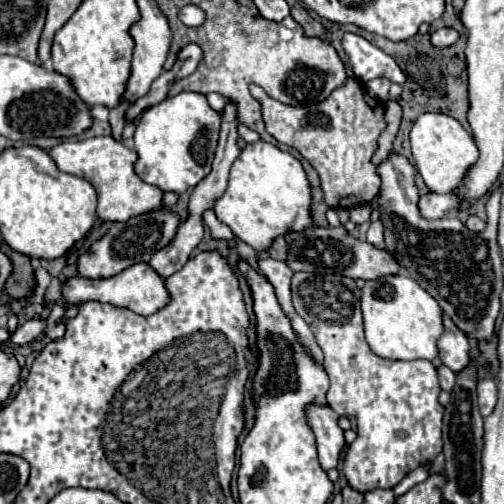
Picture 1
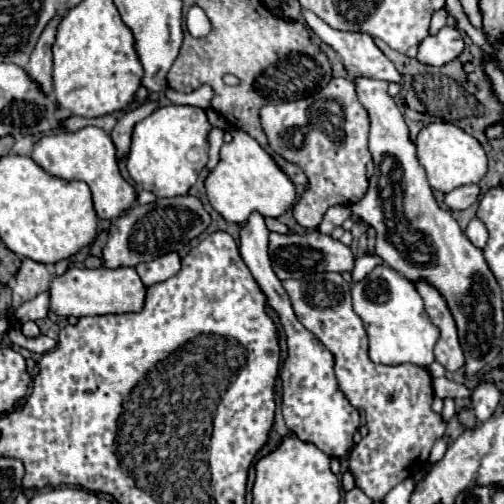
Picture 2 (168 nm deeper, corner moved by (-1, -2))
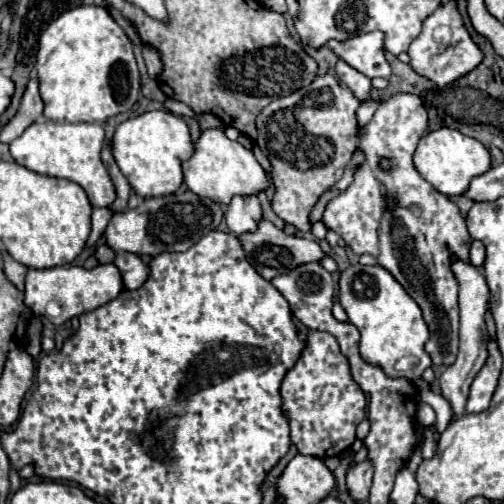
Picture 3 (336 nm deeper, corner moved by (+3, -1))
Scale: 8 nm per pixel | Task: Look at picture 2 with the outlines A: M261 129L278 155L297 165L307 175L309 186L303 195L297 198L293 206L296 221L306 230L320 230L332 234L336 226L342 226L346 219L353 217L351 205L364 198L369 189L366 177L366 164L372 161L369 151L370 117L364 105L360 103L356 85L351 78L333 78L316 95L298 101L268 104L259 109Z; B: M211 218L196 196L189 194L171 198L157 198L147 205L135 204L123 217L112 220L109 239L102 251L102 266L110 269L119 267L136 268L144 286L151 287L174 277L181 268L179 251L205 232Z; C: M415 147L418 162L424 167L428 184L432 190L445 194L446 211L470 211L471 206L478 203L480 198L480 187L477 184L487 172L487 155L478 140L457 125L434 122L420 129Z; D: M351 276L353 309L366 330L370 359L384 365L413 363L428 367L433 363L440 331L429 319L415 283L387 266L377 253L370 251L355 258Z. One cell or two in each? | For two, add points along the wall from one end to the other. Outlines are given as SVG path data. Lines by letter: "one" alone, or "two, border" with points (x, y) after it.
A: two, border (350, 206), (345, 204), (332, 205), (321, 218), (317, 225), (318, 227)
B: two, border (177, 252), (166, 252), (151, 260), (140, 262), (136, 267)
C: two, border (476, 184), (464, 184), (444, 193)
D: two, border (384, 264), (380, 263), (374, 266), (360, 280), (353, 282)

